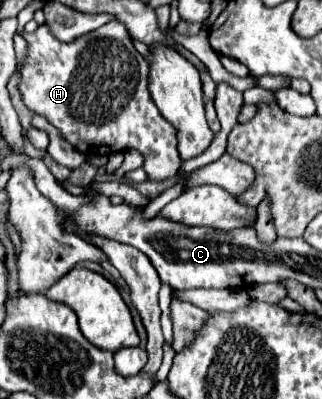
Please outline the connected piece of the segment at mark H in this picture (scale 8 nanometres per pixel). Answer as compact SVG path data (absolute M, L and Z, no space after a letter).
M108 22L70 44L58 42L46 26L38 26L32 34L22 32L22 36L28 42L28 56L20 72L20 90L30 110L48 118L82 154L104 156L138 150L144 156L142 168L148 180L176 176L182 164L176 148L176 128L160 116L152 102L148 92L148 62L132 46L132 38L122 22Z

